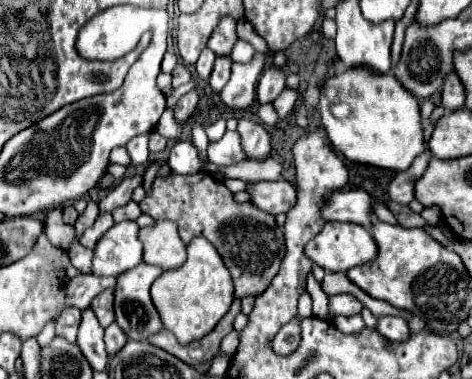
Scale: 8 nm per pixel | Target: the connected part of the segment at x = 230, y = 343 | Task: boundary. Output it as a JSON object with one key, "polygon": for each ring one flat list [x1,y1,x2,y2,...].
{"polygon":[[233,330,222,339,220,345,220,352,227,355,233,355,239,344,239,340,237,340,237,332]]}

